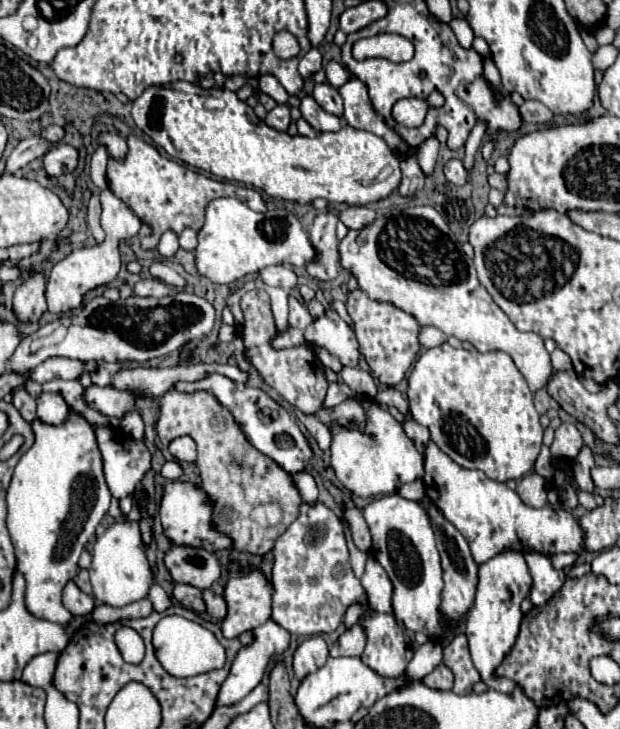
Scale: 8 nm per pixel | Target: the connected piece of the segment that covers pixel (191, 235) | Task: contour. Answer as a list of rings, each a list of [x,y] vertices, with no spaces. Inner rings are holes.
[[[186,229],[186,231],[180,235],[180,247],[186,249],[186,251],[194,251],[196,245],[198,245],[196,231],[194,231],[194,229]]]

